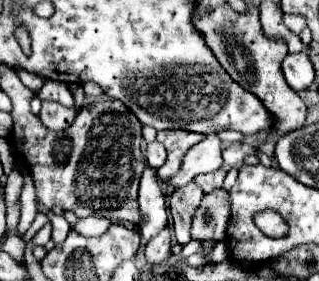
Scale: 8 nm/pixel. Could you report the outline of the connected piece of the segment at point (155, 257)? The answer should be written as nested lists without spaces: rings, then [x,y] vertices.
[[[165,227],[157,237],[153,237],[147,243],[145,255],[147,255],[147,261],[153,263],[153,265],[165,263],[171,257],[171,235],[169,235],[169,227]]]

